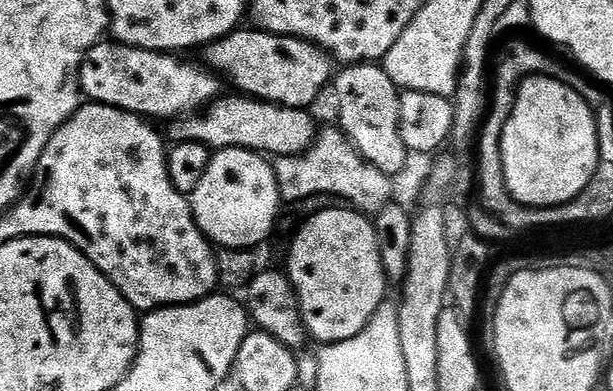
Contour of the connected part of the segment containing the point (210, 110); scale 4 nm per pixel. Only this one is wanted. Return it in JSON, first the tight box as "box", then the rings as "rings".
{"box":[167,95,318,158],"rings":[[[221,95],[203,111],[193,112],[173,120],[167,136],[173,142],[189,141],[202,143],[213,151],[222,149],[249,149],[263,153],[269,158],[297,157],[308,152],[316,140],[318,124],[308,109],[295,109],[285,105],[275,105],[269,101],[259,101],[257,97],[247,95]]]}

